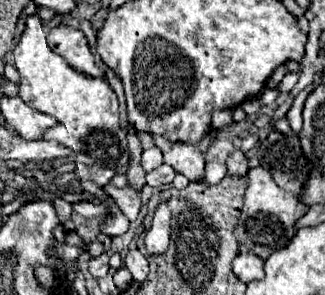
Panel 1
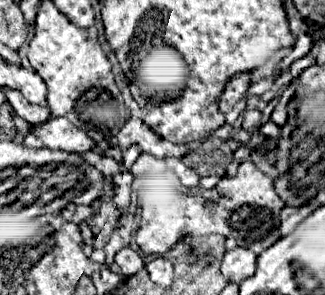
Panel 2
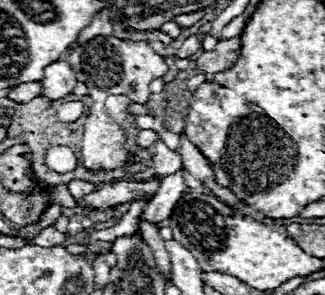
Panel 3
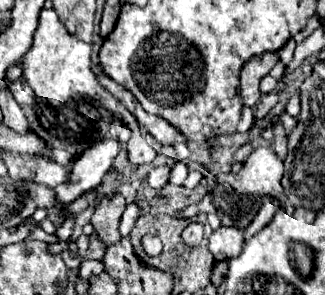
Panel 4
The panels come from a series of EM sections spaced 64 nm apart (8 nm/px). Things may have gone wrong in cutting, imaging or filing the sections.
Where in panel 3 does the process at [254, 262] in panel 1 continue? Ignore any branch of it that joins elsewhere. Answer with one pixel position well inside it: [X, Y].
[58, 81]

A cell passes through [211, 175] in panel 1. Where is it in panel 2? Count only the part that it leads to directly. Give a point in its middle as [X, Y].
[187, 175]

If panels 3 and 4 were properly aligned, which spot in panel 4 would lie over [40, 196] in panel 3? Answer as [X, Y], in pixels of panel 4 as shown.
[118, 270]

